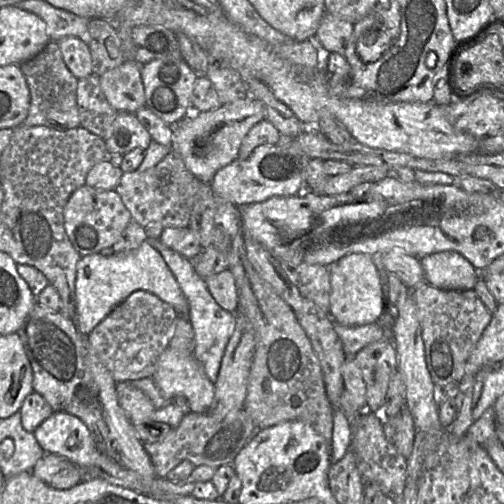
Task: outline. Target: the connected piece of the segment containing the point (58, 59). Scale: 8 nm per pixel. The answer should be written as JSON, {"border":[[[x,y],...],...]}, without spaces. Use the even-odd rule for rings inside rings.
{"border":[[[50,41],[37,56],[19,66],[31,97],[29,113],[23,125],[47,126],[56,130],[69,130],[81,126],[77,107],[78,79],[65,65],[57,42]]]}

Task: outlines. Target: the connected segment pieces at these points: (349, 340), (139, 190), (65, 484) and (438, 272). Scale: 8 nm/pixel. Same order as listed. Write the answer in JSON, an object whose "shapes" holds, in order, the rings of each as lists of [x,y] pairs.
{"shapes":[[[[334,323],[343,351],[346,356],[354,356],[364,347],[374,342],[385,340],[385,334],[376,323],[362,326],[344,326]]],[[[176,150],[163,158],[157,165],[145,171],[124,172],[117,187],[114,189],[120,195],[129,210],[132,220],[143,227],[158,222],[166,227],[188,227],[194,197],[201,181],[186,167]]],[[[45,453],[31,473],[55,489],[69,489],[82,482],[82,470],[68,458]]],[[[442,251],[420,258],[425,283],[443,290],[471,290],[479,272],[455,251]]]]}

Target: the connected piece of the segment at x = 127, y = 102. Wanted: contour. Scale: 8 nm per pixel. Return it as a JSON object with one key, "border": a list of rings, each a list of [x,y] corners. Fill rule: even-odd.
{"border":[[[124,61],[99,76],[100,87],[110,105],[118,112],[136,113],[146,105],[141,65]]]}

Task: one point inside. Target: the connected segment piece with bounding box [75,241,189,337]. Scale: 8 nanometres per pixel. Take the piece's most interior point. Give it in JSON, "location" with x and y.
{"location":[103,282]}

